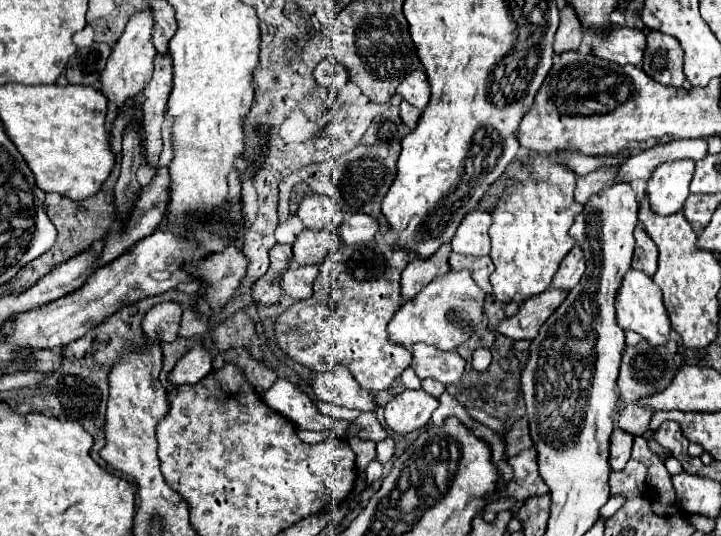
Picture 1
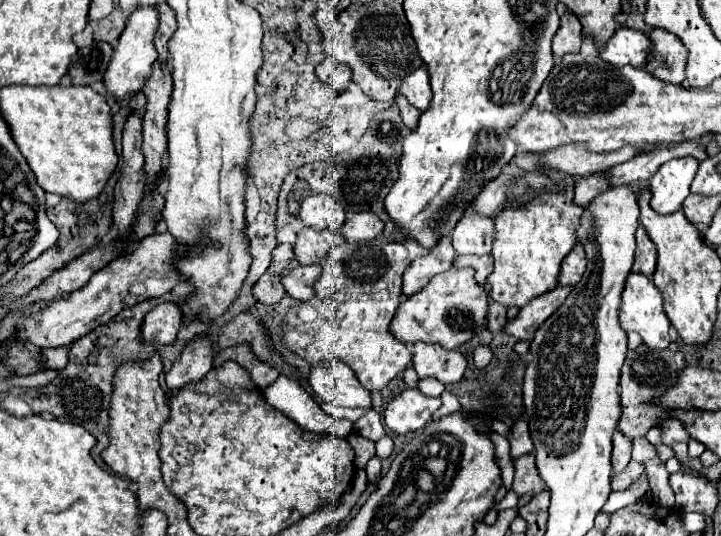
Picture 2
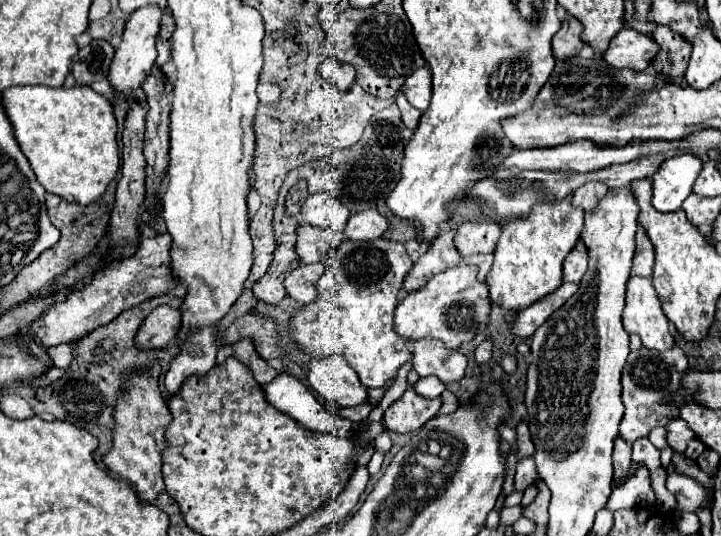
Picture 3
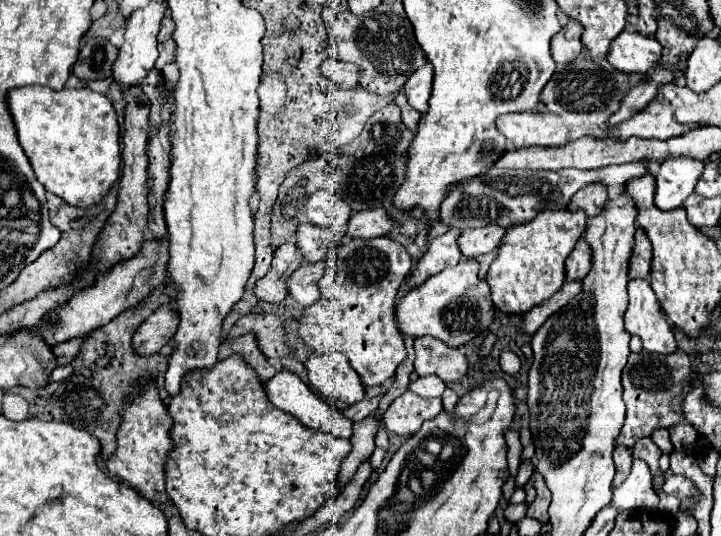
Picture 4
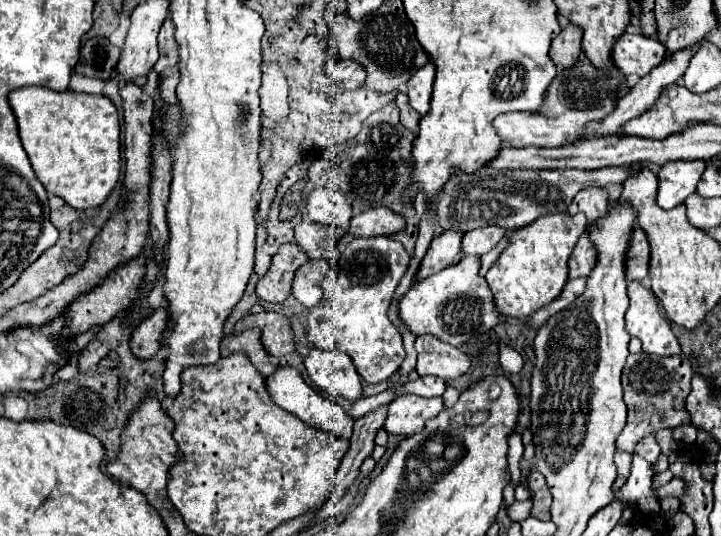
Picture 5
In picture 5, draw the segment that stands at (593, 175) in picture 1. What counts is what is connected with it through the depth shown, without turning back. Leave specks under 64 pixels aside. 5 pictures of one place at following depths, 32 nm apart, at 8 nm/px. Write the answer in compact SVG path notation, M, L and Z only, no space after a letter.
M600 186L584 188L576 194L572 204L568 206L568 212L584 212L588 218L588 224L592 224L596 218L600 218L608 210L608 192Z

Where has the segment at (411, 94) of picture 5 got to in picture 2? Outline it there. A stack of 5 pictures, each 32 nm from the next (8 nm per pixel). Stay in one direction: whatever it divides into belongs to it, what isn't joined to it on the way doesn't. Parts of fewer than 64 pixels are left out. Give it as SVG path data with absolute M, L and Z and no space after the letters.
M424 68L414 70L404 84L400 84L398 94L406 96L406 100L416 106L418 110L426 110L428 108L428 100L430 100L430 88L428 88L428 72L424 72Z

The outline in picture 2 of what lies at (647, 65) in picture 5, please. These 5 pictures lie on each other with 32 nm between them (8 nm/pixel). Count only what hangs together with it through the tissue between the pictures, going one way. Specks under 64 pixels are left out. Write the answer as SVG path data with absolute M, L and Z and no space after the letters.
M618 28L604 46L598 46L598 56L616 66L644 66L644 56L648 56L648 36L640 30Z

